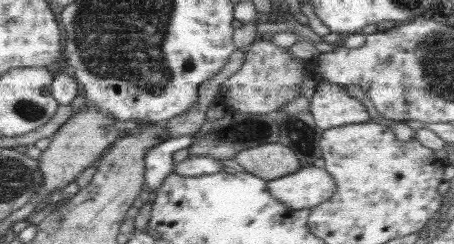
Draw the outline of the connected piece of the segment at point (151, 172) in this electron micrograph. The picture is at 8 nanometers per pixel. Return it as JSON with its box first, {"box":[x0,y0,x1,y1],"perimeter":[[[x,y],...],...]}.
{"box":[144,135,192,191],"perimeter":[[[192,135],[180,137],[168,137],[166,141],[158,143],[156,147],[152,147],[150,151],[146,151],[144,155],[144,162],[146,162],[145,169],[145,183],[148,185],[149,191],[156,191],[165,177],[168,177],[174,169],[176,162],[172,155],[180,149],[186,149],[192,145]]]}

